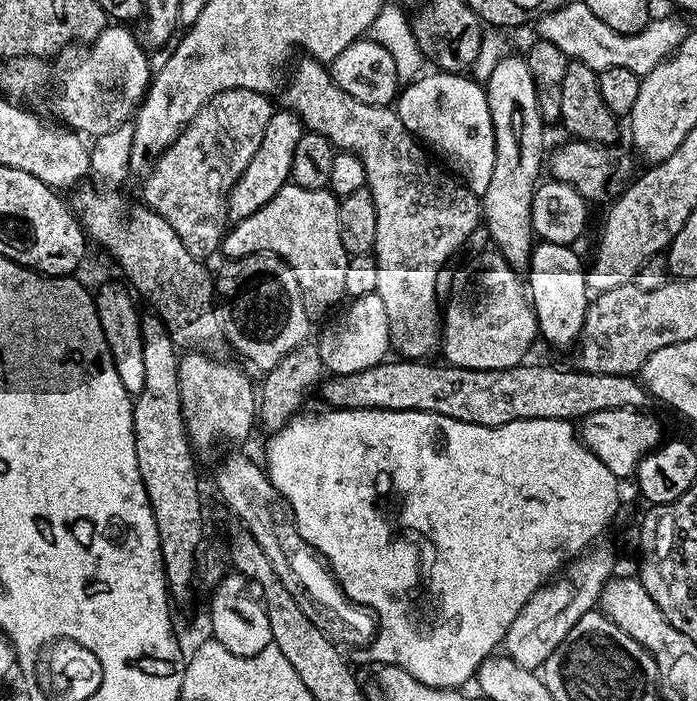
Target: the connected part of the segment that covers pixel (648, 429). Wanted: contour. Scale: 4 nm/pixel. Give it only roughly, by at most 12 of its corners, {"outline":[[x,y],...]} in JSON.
{"outline":[[639,408],[598,410],[578,438],[617,478],[662,443]]}

